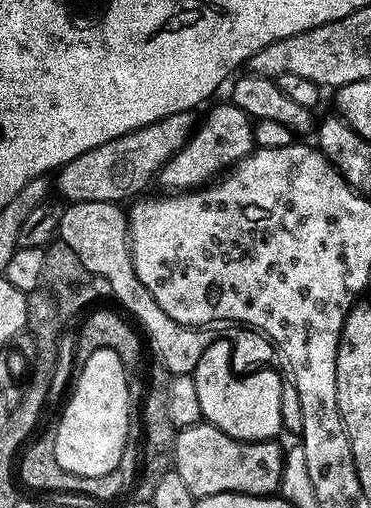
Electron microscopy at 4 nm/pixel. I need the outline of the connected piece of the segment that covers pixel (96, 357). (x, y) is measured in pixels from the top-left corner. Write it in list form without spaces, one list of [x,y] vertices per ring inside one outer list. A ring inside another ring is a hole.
[[[98,348],[85,362],[78,367],[79,375],[75,378],[75,387],[71,390],[71,399],[67,402],[67,407],[63,410],[63,415],[59,418],[59,427],[53,430],[53,441],[55,443],[55,455],[57,456],[57,464],[65,472],[73,472],[73,476],[105,476],[105,472],[113,472],[113,468],[117,468],[117,464],[123,455],[123,449],[129,444],[127,438],[127,429],[131,426],[131,390],[127,387],[128,367],[123,366],[121,358],[117,356],[115,351],[109,348]]]

